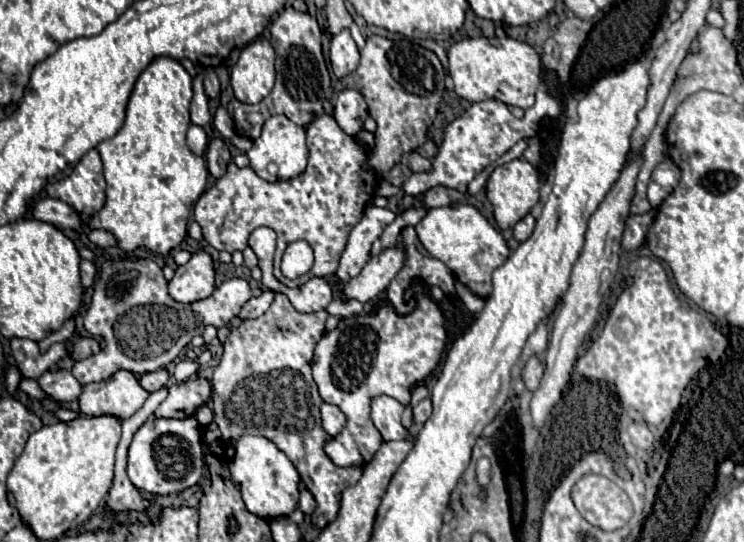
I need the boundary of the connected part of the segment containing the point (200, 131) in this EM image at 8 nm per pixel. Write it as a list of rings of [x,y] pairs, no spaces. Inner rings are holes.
[[[190,126],[190,130],[188,130],[188,148],[190,148],[194,154],[202,156],[204,150],[206,150],[206,144],[208,144],[208,138],[206,138],[204,128],[200,128],[200,126]]]

